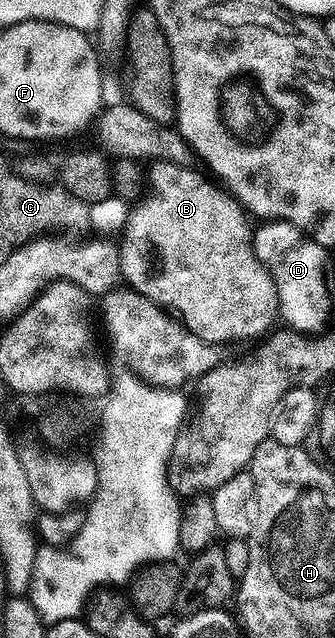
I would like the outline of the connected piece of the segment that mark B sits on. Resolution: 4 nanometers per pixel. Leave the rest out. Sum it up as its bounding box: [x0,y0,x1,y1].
[117,159,279,347]

